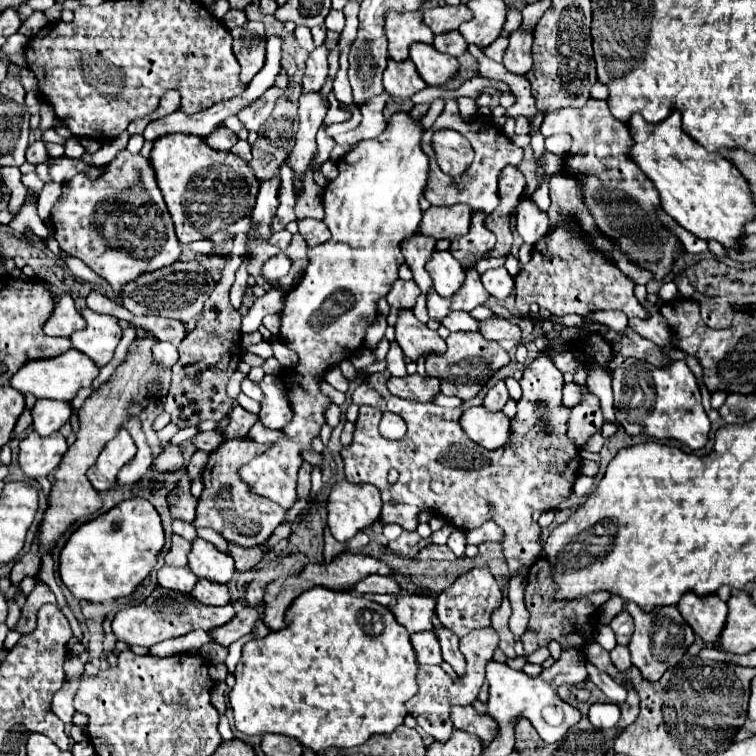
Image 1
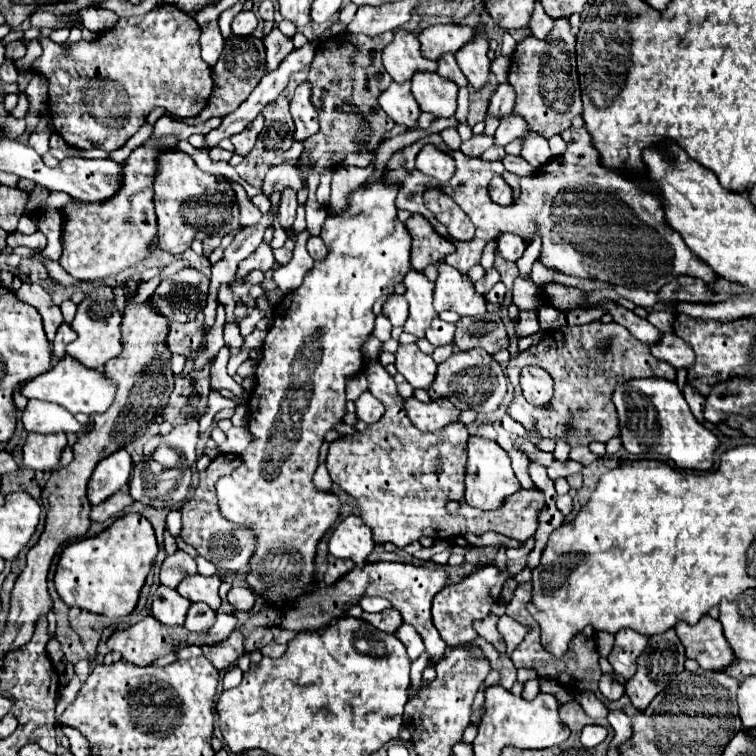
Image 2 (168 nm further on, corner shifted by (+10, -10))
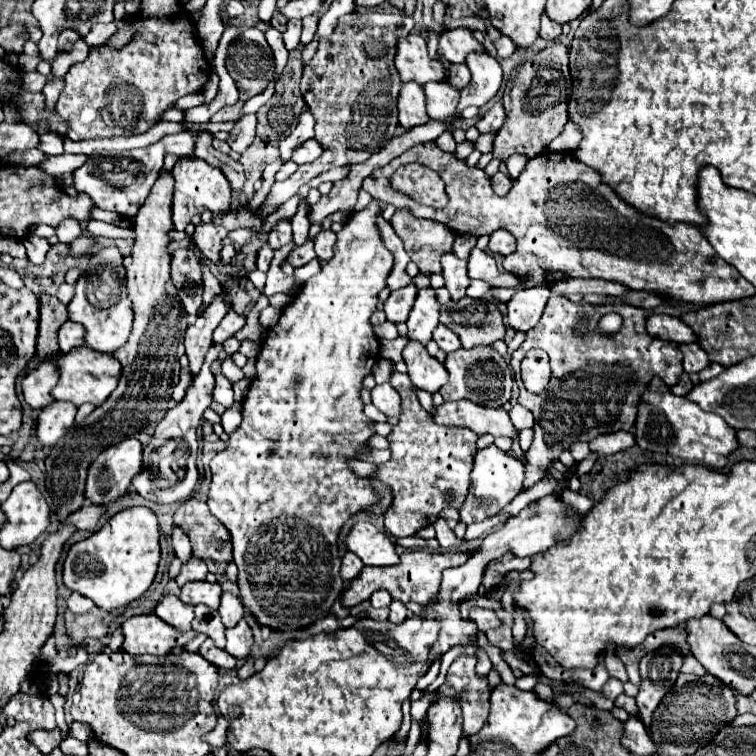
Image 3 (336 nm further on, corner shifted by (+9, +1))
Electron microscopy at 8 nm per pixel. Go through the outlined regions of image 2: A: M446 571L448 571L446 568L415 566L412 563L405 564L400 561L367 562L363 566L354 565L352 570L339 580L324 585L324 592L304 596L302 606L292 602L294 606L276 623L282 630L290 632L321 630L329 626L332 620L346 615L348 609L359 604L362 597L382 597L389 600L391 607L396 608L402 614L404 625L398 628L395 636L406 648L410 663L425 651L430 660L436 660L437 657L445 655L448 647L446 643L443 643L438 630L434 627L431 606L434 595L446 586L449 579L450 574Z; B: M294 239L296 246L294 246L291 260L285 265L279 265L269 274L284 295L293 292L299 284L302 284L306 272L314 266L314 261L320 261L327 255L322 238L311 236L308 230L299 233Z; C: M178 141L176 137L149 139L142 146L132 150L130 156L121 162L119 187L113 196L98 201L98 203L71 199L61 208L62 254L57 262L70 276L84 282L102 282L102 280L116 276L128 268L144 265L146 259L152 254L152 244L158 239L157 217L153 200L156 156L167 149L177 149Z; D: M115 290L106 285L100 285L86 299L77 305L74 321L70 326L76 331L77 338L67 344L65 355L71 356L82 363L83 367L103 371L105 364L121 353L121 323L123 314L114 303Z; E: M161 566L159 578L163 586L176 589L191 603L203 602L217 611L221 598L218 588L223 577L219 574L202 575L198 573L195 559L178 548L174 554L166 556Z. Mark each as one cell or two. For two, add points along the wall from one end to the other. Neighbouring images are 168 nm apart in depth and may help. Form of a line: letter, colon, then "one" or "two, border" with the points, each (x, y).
A: two, border (404, 623), (410, 625), (420, 636), (425, 650)
B: two, border (310, 235), (305, 243), (305, 248), (307, 253), (315, 260)
C: one
D: one
E: two, border (197, 573), (186, 575), (177, 584), (176, 588)

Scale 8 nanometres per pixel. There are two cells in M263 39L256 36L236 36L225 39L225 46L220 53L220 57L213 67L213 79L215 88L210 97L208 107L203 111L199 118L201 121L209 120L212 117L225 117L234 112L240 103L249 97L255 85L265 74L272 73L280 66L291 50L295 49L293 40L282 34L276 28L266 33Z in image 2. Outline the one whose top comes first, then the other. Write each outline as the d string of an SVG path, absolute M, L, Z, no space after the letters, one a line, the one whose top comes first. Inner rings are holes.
M278 27L272 28L271 32L266 33L263 37L266 55L264 73L268 74L280 66L281 60L284 60L286 55L295 49L295 46L293 40L282 34Z
M252 35L226 38L224 49L213 67L215 84L213 95L210 97L208 107L199 115L200 120L225 117L234 112L240 103L249 97L255 85L259 84L259 80L264 77L265 59L263 39Z

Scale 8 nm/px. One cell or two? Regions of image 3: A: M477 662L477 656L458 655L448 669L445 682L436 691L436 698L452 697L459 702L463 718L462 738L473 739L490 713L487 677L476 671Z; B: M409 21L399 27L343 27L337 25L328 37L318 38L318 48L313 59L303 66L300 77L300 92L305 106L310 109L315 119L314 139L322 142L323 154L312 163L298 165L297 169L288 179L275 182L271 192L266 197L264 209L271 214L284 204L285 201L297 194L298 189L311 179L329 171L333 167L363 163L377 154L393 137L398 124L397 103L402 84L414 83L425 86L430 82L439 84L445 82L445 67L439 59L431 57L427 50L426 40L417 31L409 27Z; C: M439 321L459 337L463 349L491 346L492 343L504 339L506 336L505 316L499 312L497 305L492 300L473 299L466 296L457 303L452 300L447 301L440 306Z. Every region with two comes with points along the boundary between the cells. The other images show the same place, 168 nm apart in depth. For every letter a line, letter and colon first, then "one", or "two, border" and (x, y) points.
A: one
B: two, border (412, 31), (397, 42), (393, 58), (393, 64), (399, 78), (403, 82)
C: one

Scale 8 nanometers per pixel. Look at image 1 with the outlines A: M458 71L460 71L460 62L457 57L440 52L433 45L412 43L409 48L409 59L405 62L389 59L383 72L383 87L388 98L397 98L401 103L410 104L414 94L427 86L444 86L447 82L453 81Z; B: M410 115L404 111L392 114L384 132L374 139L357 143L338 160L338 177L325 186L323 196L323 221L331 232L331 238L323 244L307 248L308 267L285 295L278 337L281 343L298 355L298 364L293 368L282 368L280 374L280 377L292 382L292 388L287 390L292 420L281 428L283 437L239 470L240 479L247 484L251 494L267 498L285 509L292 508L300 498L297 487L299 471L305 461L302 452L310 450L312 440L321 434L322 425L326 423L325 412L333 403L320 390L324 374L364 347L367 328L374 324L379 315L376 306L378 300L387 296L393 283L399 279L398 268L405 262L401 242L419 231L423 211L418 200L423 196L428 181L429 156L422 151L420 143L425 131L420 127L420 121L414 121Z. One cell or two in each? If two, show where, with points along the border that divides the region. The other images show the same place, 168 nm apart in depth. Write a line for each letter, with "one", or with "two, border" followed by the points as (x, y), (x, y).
A: two, border (409, 59), (415, 66), (421, 79), (427, 85)
B: one

